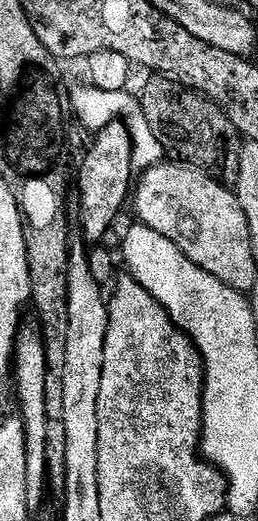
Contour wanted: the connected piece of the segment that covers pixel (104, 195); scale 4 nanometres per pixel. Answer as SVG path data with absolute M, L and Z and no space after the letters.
M122 123L106 125L94 134L91 146L79 165L79 229L83 237L91 243L99 243L107 233L107 228L119 217L123 204L128 204L133 193L133 177L136 172L131 155L131 138Z

